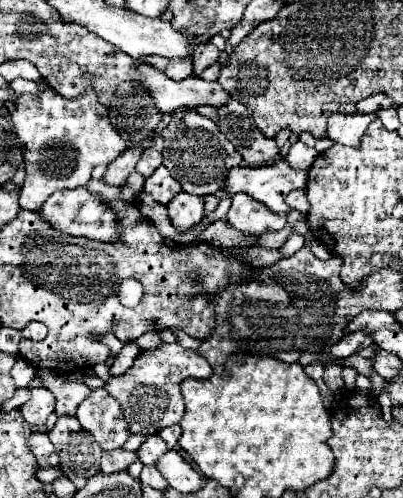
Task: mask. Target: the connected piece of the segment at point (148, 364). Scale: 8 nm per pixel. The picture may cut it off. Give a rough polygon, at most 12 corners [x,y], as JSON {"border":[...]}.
{"border":[[179,344],[143,350],[105,390],[131,434],[157,434],[185,412],[181,382],[209,362]]}

